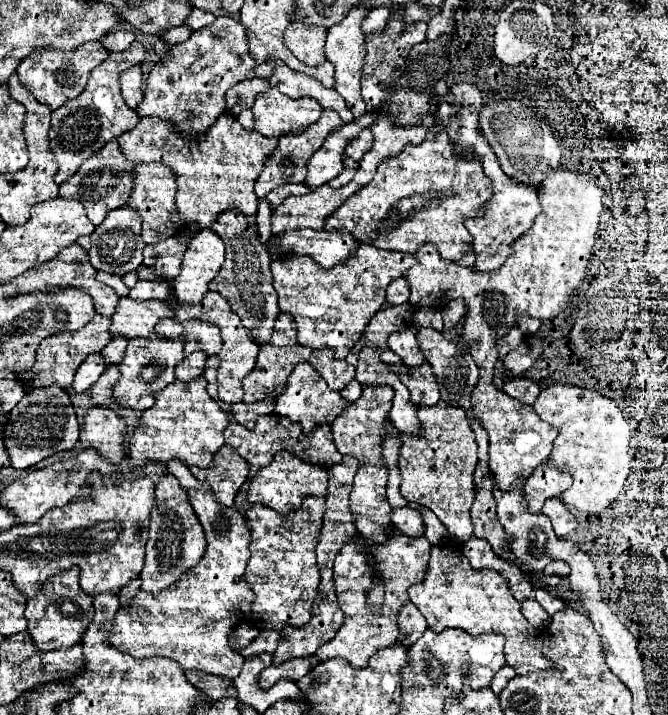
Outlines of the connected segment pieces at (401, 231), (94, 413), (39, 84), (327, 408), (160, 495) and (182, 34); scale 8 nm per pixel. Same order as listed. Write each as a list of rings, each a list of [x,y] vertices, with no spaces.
[[[430,130],[430,132],[428,132],[428,138],[426,138],[422,144],[418,144],[418,146],[408,146],[404,152],[400,152],[400,156],[384,160],[384,162],[378,166],[378,170],[376,170],[372,182],[370,182],[368,186],[364,186],[362,190],[358,190],[356,194],[352,194],[336,212],[332,212],[332,214],[328,216],[328,220],[324,222],[324,230],[350,232],[350,234],[356,236],[356,240],[360,240],[362,244],[366,242],[366,244],[372,244],[372,246],[382,248],[382,250],[396,250],[396,252],[404,252],[404,254],[414,254],[416,248],[420,248],[420,246],[426,244],[426,242],[432,242],[432,244],[436,244],[436,248],[438,248],[438,252],[440,252],[442,258],[460,260],[460,258],[466,256],[468,252],[474,252],[474,248],[472,248],[472,236],[470,236],[470,232],[466,230],[464,220],[468,220],[468,218],[484,218],[484,204],[486,204],[486,200],[490,200],[490,196],[492,196],[492,182],[490,182],[490,178],[484,174],[482,162],[480,162],[478,158],[464,158],[462,152],[468,152],[468,150],[460,150],[460,148],[448,138],[446,130],[442,130],[442,132],[438,132],[438,134]]]
[[[90,408],[84,416],[80,430],[80,444],[84,448],[94,448],[110,464],[120,464],[124,460],[124,434],[126,420],[110,408]]]
[[[88,42],[74,52],[56,52],[56,50],[42,50],[34,52],[32,56],[24,58],[18,66],[20,82],[34,94],[34,98],[42,104],[48,104],[52,110],[60,108],[64,102],[80,96],[86,88],[86,80],[90,72],[106,60],[108,52],[100,42]]]
[[[304,362],[292,370],[288,384],[286,384],[286,390],[276,398],[276,410],[274,412],[290,418],[292,422],[300,422],[304,434],[310,434],[318,424],[324,424],[324,422],[332,424],[344,408],[348,408],[348,404],[340,398],[340,394],[328,388],[326,380],[320,376],[320,372],[312,364]]]
[[[164,474],[156,480],[156,508],[150,512],[150,538],[146,542],[146,562],[142,568],[142,590],[158,594],[172,586],[180,576],[198,564],[206,552],[206,538],[202,524],[198,522],[188,496],[172,474]]]
[[[176,26],[168,32],[162,34],[162,40],[166,40],[168,44],[182,44],[184,40],[188,40],[188,36],[192,34],[192,30],[188,26]]]

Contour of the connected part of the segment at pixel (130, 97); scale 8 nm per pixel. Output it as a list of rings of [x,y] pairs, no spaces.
[[[132,68],[120,74],[120,86],[122,86],[122,96],[130,108],[136,108],[142,102],[142,70]]]

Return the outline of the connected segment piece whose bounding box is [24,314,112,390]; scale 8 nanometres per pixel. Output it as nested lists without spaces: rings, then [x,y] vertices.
[[[96,314],[88,322],[88,326],[84,326],[78,332],[62,332],[62,334],[54,334],[50,338],[46,338],[36,352],[34,368],[30,372],[26,372],[24,388],[30,390],[30,388],[36,388],[36,386],[48,386],[48,384],[58,384],[60,388],[68,388],[74,380],[78,366],[86,360],[86,356],[100,352],[108,344],[108,340],[112,338],[108,328],[110,328],[110,318]]]

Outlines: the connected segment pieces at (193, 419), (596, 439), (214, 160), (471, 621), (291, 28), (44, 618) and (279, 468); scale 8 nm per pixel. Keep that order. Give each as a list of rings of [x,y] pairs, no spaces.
[[[200,376],[192,382],[168,384],[164,390],[156,392],[156,404],[150,410],[142,412],[140,426],[134,430],[128,456],[132,470],[142,468],[147,462],[154,460],[166,464],[168,460],[182,460],[186,466],[208,468],[216,450],[224,444],[224,428],[230,424],[228,414],[220,408],[216,400],[212,400],[206,392],[206,380]]]
[[[572,384],[544,388],[534,402],[534,410],[540,420],[558,428],[558,438],[550,456],[552,464],[574,478],[572,488],[566,490],[560,500],[586,514],[606,510],[612,500],[620,496],[628,478],[628,432],[616,432],[618,428],[628,428],[624,412],[598,390]]]
[[[222,114],[212,128],[208,128],[208,132],[200,134],[200,136],[184,136],[182,132],[178,132],[178,128],[172,122],[160,120],[160,118],[140,118],[138,126],[126,134],[122,134],[118,138],[118,144],[124,152],[124,156],[128,158],[128,162],[134,164],[150,164],[150,162],[160,162],[170,166],[176,174],[178,174],[178,190],[176,192],[176,208],[180,214],[180,220],[184,226],[198,226],[198,228],[210,228],[216,218],[232,208],[238,206],[240,212],[244,212],[246,218],[254,218],[256,216],[256,208],[258,208],[258,200],[254,194],[254,182],[262,172],[264,162],[268,160],[268,156],[272,156],[276,144],[278,144],[280,136],[260,136],[258,132],[246,132],[240,122],[232,116],[232,114]]]
[[[444,540],[432,546],[430,564],[426,580],[412,586],[410,602],[422,612],[428,622],[428,628],[442,632],[444,628],[460,628],[472,636],[486,632],[500,632],[506,638],[506,662],[514,668],[517,675],[528,674],[537,670],[554,668],[554,664],[542,656],[542,636],[524,614],[520,612],[518,600],[512,596],[504,576],[492,570],[474,570],[468,564],[468,558],[460,552],[462,544],[456,540]]]
[[[288,24],[284,30],[286,48],[304,64],[320,66],[326,62],[324,44],[326,44],[326,28],[314,28],[304,24]]]
[[[68,568],[56,576],[50,576],[40,592],[34,598],[28,598],[26,604],[26,620],[28,620],[28,632],[34,640],[34,644],[40,650],[60,650],[60,648],[72,648],[74,644],[80,644],[82,634],[86,632],[88,624],[94,618],[94,606],[92,598],[78,586],[78,568]]]
[[[278,452],[274,456],[274,460],[260,468],[258,474],[250,480],[250,490],[248,490],[248,500],[252,504],[266,504],[272,510],[284,514],[284,512],[292,512],[298,510],[302,504],[302,498],[308,494],[314,496],[324,496],[328,488],[328,478],[326,478],[326,470],[320,466],[310,466],[306,462],[302,462],[300,458],[296,458],[290,452]]]

